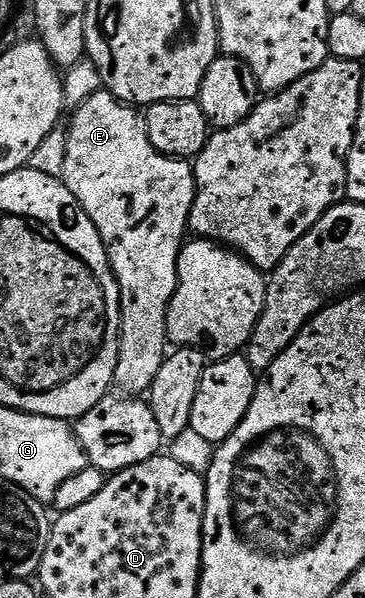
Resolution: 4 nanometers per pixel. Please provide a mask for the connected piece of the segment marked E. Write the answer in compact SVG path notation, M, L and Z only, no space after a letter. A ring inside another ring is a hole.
M110 92L90 95L71 116L72 126L66 129L68 142L62 180L86 215L90 215L108 252L120 292L120 350L114 385L121 394L144 395L151 390L170 349L168 308L178 287L178 259L186 244L188 220L196 198L196 171L191 160L161 155L150 143L143 116Z

